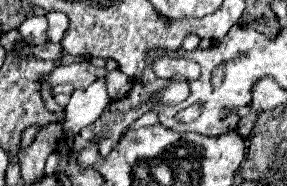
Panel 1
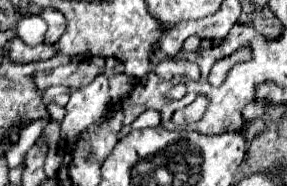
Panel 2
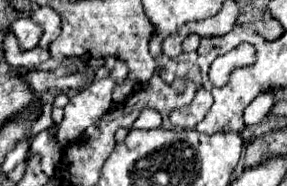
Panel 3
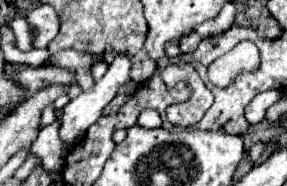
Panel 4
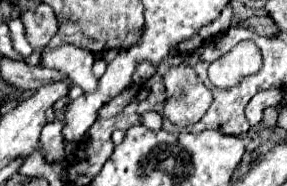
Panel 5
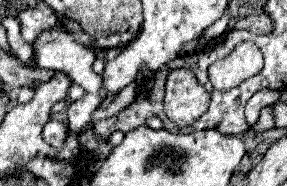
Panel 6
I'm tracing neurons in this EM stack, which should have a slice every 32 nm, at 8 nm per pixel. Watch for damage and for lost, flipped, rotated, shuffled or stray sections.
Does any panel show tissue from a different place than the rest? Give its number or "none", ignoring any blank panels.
none

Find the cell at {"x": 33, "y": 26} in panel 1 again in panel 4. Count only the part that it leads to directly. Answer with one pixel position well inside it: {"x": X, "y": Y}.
{"x": 21, "y": 27}

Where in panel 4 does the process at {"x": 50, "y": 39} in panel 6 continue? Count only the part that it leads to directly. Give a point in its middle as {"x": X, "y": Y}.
{"x": 74, "y": 62}

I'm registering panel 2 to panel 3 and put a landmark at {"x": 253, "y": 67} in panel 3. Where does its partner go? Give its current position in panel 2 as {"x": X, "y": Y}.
{"x": 254, "y": 68}

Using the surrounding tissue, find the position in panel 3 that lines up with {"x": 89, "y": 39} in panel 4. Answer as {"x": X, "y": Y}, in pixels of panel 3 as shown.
{"x": 89, "y": 41}

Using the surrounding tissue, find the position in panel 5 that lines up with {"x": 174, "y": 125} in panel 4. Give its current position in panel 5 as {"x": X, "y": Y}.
{"x": 174, "y": 125}

